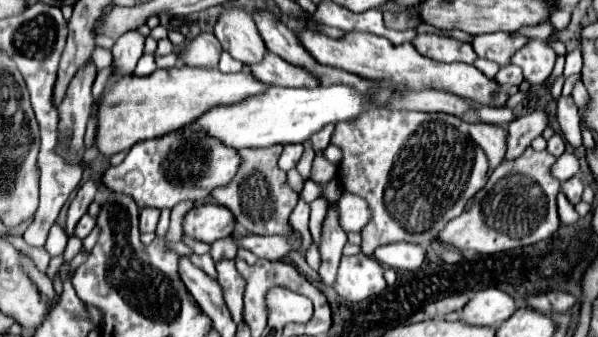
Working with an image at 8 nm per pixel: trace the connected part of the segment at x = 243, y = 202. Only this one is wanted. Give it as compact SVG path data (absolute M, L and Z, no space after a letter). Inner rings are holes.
M283 146L239 150L239 156L243 158L239 166L239 174L235 174L235 178L227 186L215 188L211 192L215 202L229 208L235 220L251 234L263 234L263 236L265 234L291 234L287 218L293 212L293 206L297 204L297 192L291 190L291 186L287 184L285 172L279 170L277 166L281 150Z

